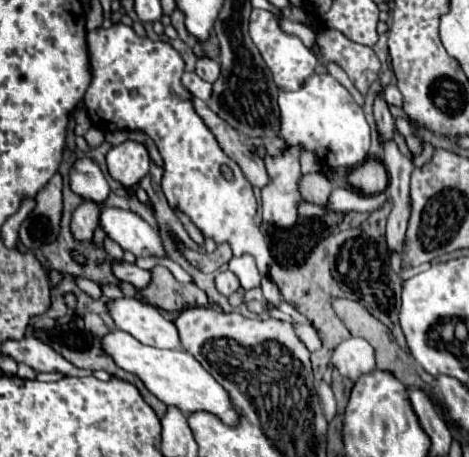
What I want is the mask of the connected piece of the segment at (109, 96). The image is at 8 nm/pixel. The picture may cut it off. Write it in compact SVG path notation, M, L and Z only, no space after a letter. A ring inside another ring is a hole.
M114 24L108 30L98 28L94 32L88 32L86 44L92 82L84 94L84 110L88 112L92 124L102 132L146 132L156 142L156 148L164 160L162 190L170 206L180 208L184 214L188 214L206 238L212 238L218 244L228 242L234 256L254 256L258 262L258 270L264 276L264 298L294 321L312 326L306 316L290 308L282 300L278 288L266 276L272 254L261 226L254 226L258 201L240 166L222 152L212 132L194 112L190 104L192 96L180 82L184 72L182 56L170 44L140 38L130 26L124 24ZM222 168L230 168L232 176L224 176Z

